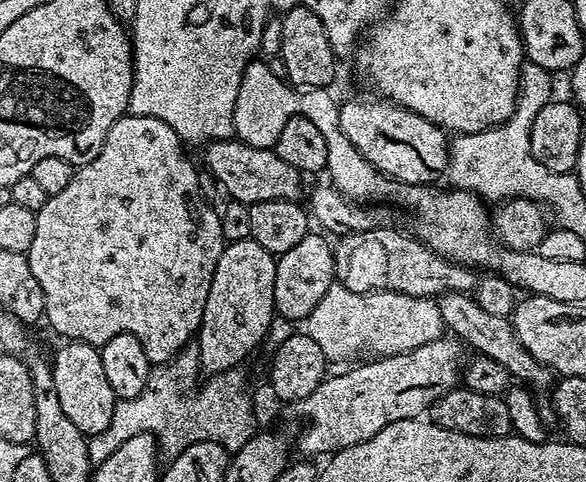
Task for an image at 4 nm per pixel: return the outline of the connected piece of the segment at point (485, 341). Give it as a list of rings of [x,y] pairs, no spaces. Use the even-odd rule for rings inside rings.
[[[445,292],[439,297],[438,303],[444,327],[455,339],[463,342],[467,347],[469,344],[470,347],[476,348],[472,350],[481,356],[489,356],[494,358],[494,362],[502,362],[509,377],[515,378],[519,383],[531,386],[533,389],[549,387],[550,370],[545,364],[538,362],[538,358],[534,358],[534,354],[526,350],[526,346],[522,346],[520,340],[516,338],[516,331],[512,329],[509,317],[482,310],[476,299],[467,292]]]

